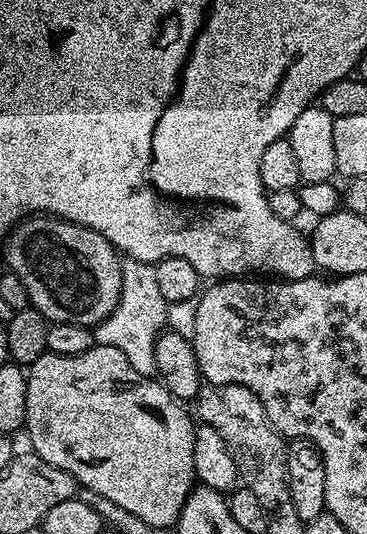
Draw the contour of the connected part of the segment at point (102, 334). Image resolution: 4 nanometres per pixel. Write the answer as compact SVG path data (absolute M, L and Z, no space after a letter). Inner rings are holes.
M124 258L120 267L122 268L120 299L114 312L110 312L110 316L106 316L106 320L102 320L94 328L94 342L97 346L118 348L118 352L122 352L122 356L126 356L126 360L130 360L134 372L151 378L156 374L154 348L158 336L163 334L169 325L170 303L162 300L162 292L159 290L154 276L153 263Z

